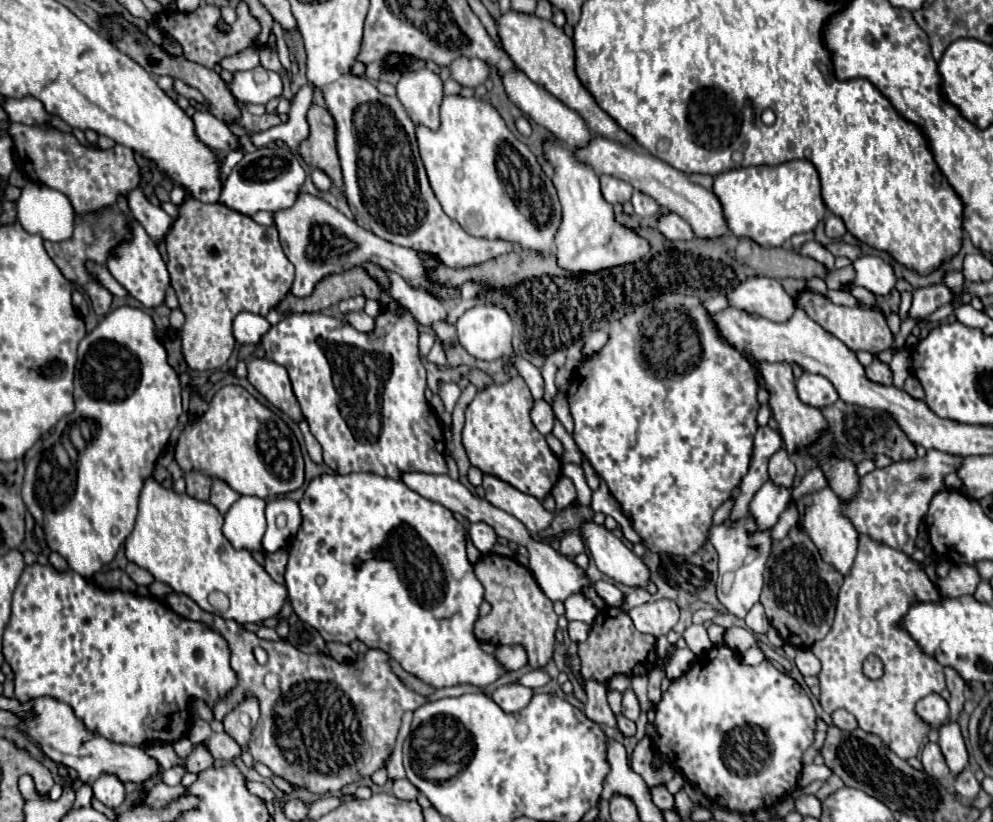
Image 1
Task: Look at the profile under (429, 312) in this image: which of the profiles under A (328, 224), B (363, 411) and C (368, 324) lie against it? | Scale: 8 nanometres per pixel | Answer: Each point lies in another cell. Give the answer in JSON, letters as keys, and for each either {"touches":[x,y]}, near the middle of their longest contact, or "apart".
{"A":{"touches":[415,287]},"B":{"touches":[411,314]},"C":"apart"}

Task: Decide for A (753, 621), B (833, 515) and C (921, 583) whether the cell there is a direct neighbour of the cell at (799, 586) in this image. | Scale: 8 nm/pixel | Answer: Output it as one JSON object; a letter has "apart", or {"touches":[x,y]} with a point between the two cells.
{"A":{"touches":[765,612]},"B":{"touches":[819,551]},"C":{"touches":[834,615]}}

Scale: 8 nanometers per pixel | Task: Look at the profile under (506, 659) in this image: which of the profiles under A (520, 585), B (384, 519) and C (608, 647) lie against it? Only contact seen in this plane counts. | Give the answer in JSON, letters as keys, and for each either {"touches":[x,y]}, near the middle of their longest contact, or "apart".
{"A":{"touches":[517,644]},"B":{"touches":[499,663]},"C":"apart"}

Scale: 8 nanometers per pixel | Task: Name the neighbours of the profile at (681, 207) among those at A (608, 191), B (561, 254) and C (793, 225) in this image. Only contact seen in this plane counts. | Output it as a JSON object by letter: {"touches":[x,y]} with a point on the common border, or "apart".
{"A":{"touches":[619,179]},"B":{"touches":[584,163]},"C":{"touches":[723,209]}}

